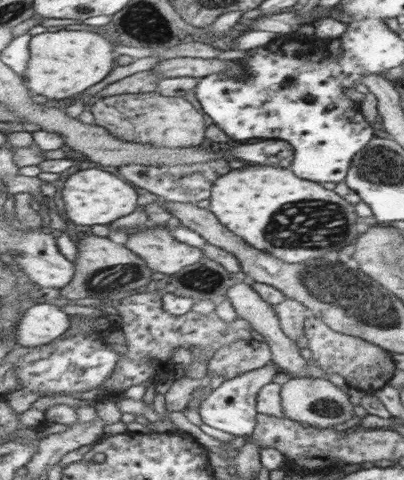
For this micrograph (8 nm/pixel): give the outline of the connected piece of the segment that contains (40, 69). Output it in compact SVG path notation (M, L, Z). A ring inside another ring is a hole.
M66 29L42 32L42 35L36 34L30 40L30 60L24 79L33 94L55 100L74 98L106 79L116 65L113 64L116 58L115 43L102 33Z

